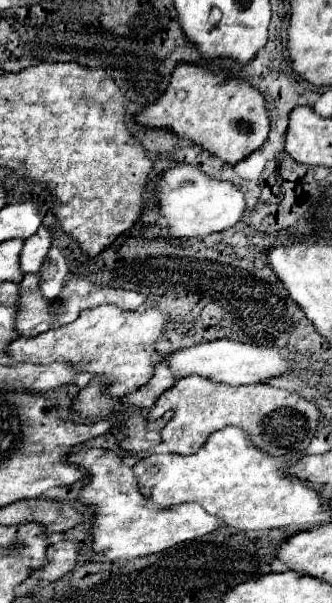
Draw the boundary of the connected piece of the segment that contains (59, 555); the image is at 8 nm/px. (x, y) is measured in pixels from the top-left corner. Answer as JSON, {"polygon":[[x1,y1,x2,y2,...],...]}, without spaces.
{"polygon":[[59,541,47,549,49,563,43,569,39,569,33,577,45,579,45,581,57,581,77,567,77,557,79,557,77,543]]}

